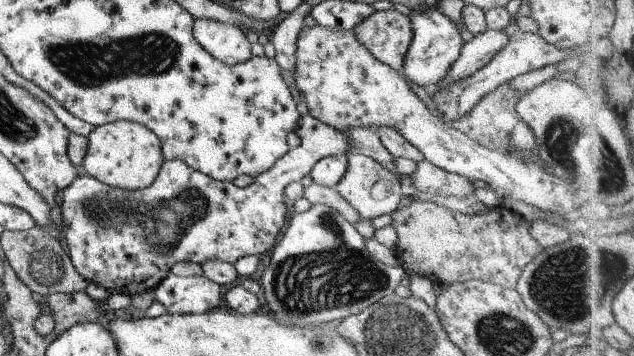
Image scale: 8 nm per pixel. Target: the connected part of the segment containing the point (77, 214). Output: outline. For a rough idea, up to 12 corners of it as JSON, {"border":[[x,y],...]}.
{"border":[[308,114],[300,144],[237,187],[164,161],[147,187],[81,172],[61,242],[110,294],[173,264],[268,252],[284,187],[349,136]]}

